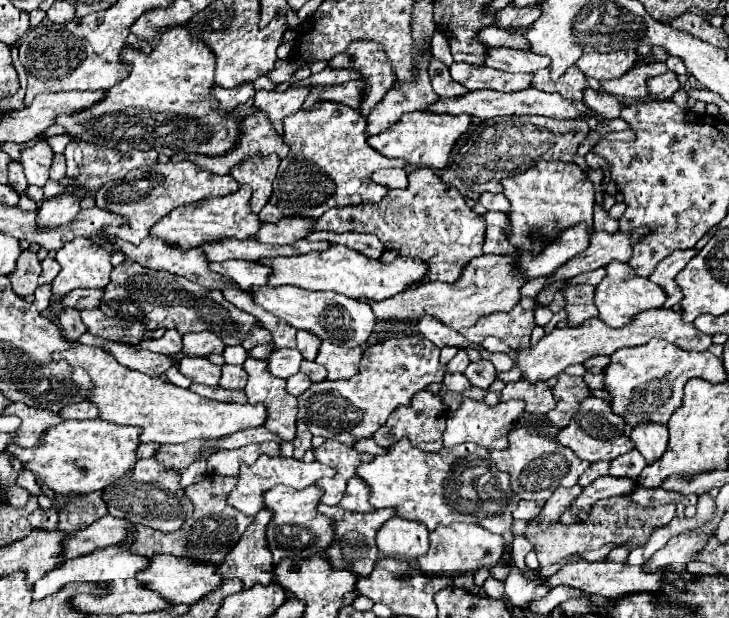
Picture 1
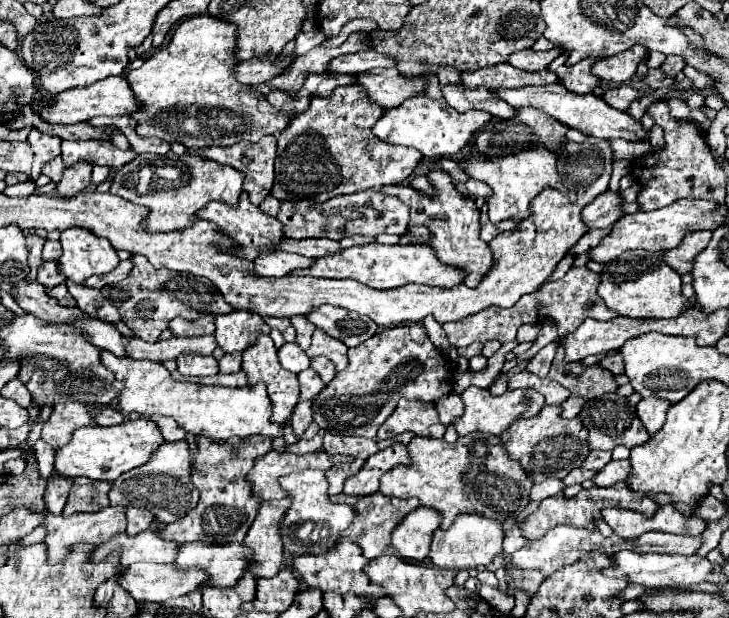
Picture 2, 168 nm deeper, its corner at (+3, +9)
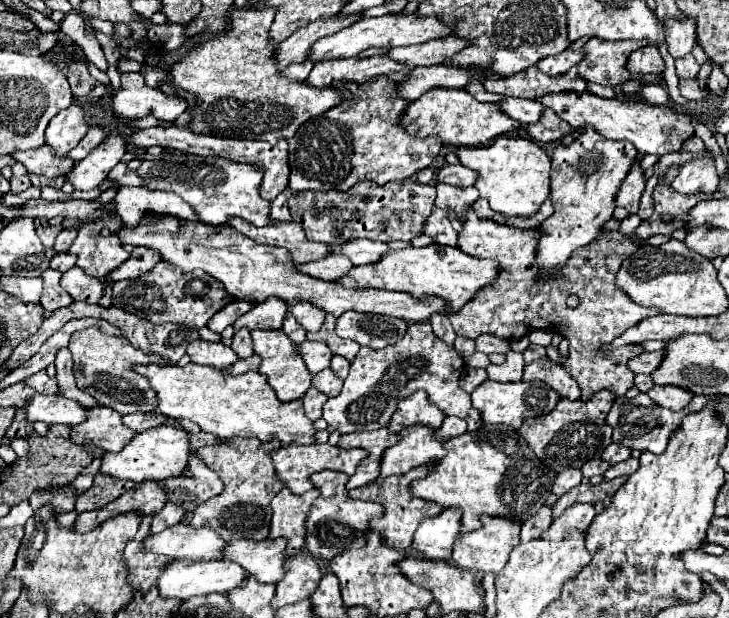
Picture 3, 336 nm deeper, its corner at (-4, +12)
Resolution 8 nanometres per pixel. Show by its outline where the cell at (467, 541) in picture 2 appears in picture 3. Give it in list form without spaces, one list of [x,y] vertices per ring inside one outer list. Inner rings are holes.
[[[484,516],[482,526],[478,530],[460,532],[460,536],[456,536],[452,560],[460,568],[498,574],[508,562],[508,556],[514,550],[514,546],[520,544],[518,534],[520,534],[520,524],[516,520],[504,520],[502,516]]]

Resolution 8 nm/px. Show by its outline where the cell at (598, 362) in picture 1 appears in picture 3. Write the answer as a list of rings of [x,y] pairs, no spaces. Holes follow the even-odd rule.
[[[642,352],[640,356],[634,356],[634,358],[628,362],[628,368],[630,368],[634,374],[650,374],[650,372],[654,372],[656,366],[660,364],[662,354],[664,354],[664,352]]]

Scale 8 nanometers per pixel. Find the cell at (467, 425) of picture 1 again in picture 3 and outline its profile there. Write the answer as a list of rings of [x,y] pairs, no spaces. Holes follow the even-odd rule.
[[[486,380],[480,386],[476,386],[476,390],[472,392],[472,406],[480,412],[482,416],[482,424],[506,424],[512,428],[520,428],[524,418],[530,416],[542,416],[552,412],[552,408],[556,406],[556,402],[560,400],[560,396],[548,388],[546,384],[540,382],[494,382],[494,380]]]

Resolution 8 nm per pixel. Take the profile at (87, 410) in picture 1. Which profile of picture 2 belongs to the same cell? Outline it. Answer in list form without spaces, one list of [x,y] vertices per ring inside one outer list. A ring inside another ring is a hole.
[[[109,407],[101,409],[101,411],[93,411],[93,417],[97,419],[99,425],[103,427],[109,427],[109,425],[119,425],[119,423],[125,423],[125,417],[117,411],[111,411]]]

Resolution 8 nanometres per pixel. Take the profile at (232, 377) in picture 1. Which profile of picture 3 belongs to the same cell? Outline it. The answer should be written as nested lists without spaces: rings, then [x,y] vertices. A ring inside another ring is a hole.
[[[242,328],[240,332],[234,334],[232,338],[232,350],[238,354],[240,360],[246,360],[248,356],[252,356],[252,338],[250,338],[250,330]]]

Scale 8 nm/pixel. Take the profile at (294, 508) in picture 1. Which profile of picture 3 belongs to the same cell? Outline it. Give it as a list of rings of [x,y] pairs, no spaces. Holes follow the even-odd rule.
[[[324,470],[324,472],[312,474],[310,480],[312,480],[314,488],[320,490],[320,496],[312,502],[312,508],[306,518],[306,548],[308,548],[308,552],[312,556],[330,560],[348,548],[360,548],[366,542],[368,522],[372,518],[382,516],[382,506],[376,502],[364,502],[364,500],[350,502],[350,496],[346,492],[348,474]]]

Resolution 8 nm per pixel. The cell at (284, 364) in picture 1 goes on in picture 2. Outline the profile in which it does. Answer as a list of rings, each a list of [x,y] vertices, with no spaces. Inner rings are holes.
[[[285,343],[279,349],[279,361],[291,373],[301,373],[307,367],[311,367],[311,359],[305,355],[305,351],[297,343]]]

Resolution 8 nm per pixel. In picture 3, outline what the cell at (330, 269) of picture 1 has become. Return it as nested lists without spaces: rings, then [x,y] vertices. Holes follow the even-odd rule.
[[[428,244],[422,248],[406,246],[402,250],[388,250],[388,256],[380,264],[354,266],[348,276],[342,276],[338,282],[344,288],[382,288],[382,290],[400,290],[410,292],[412,296],[434,294],[452,302],[450,310],[460,310],[476,290],[486,284],[492,284],[498,276],[498,262],[472,258],[466,252],[454,246]]]

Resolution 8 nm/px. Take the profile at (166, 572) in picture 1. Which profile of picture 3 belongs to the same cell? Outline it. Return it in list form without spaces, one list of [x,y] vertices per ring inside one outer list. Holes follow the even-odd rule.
[[[232,540],[226,542],[222,552],[224,560],[240,564],[250,576],[260,582],[278,582],[284,576],[284,548],[286,540]]]

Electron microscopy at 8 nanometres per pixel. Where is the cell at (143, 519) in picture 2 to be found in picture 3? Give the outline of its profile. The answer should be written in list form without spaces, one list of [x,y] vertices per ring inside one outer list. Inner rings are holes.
[[[166,502],[164,508],[154,514],[152,524],[150,524],[150,534],[162,532],[162,530],[168,528],[168,526],[174,526],[174,524],[178,524],[182,518],[184,518],[184,510],[182,510],[180,506],[176,506],[176,504],[172,504],[172,502]]]

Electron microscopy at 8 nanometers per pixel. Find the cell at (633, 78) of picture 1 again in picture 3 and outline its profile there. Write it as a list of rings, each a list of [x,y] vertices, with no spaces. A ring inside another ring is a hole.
[[[686,56],[682,60],[676,60],[676,74],[678,78],[694,78],[700,70],[700,64],[694,60],[694,56]]]

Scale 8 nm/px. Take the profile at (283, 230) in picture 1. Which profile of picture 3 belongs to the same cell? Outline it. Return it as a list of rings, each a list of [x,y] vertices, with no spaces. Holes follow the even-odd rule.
[[[362,182],[348,192],[296,192],[290,200],[290,212],[292,220],[298,222],[308,240],[314,242],[324,242],[324,244],[342,244],[352,238],[368,238],[368,240],[378,240],[378,242],[388,242],[388,240],[412,240],[414,236],[422,234],[422,222],[430,216],[432,206],[434,206],[436,190],[430,184],[418,184],[418,182],[392,182],[392,184],[368,184]]]

